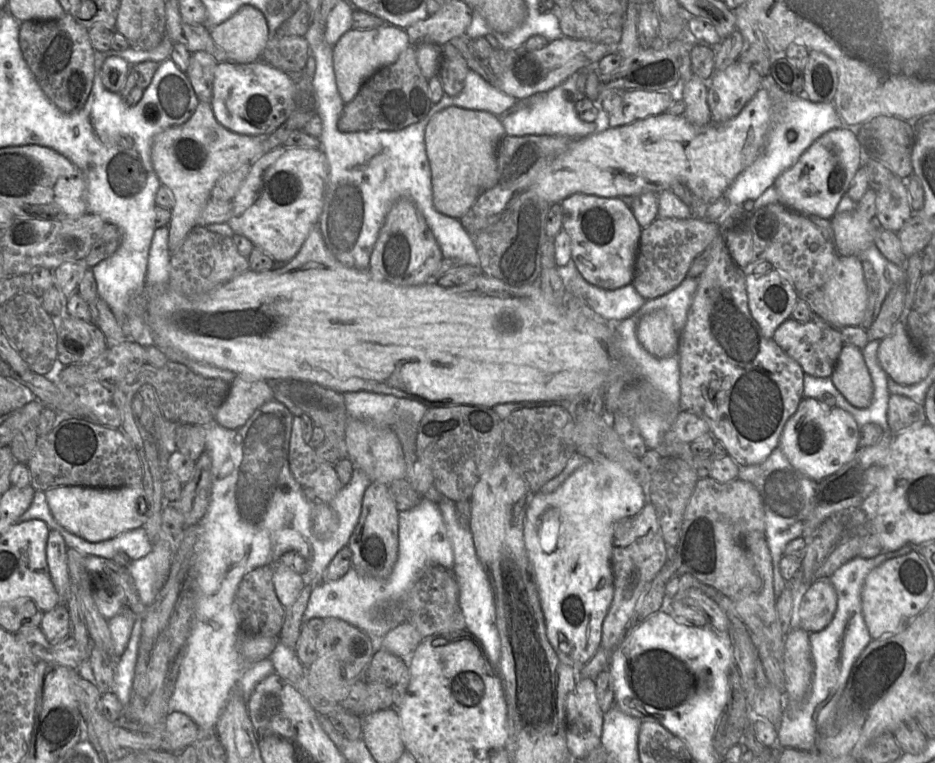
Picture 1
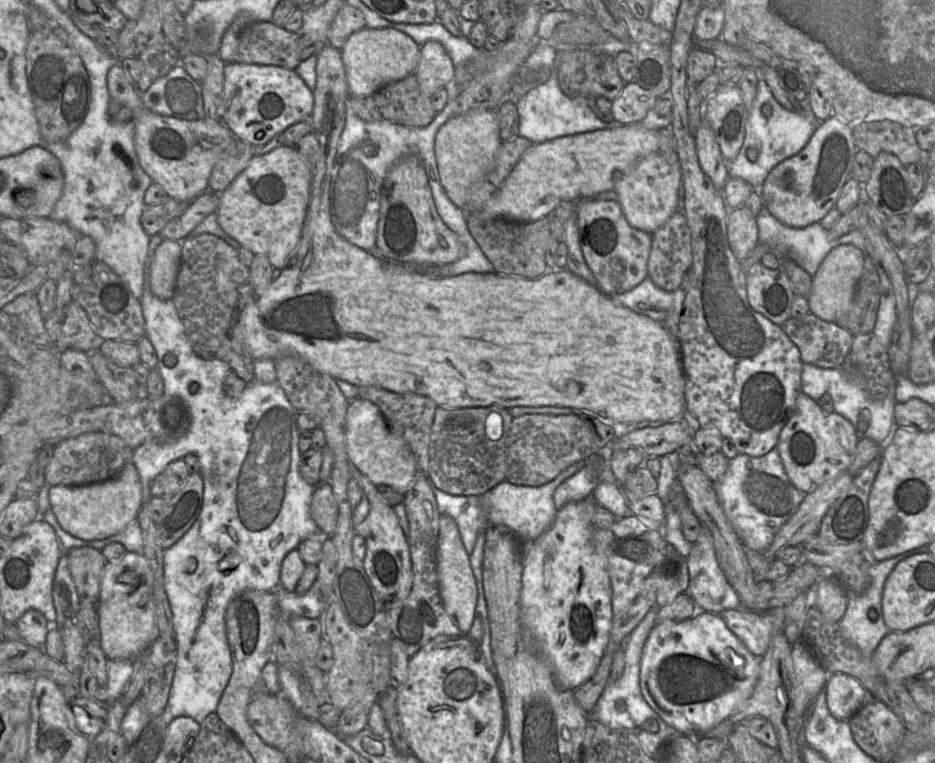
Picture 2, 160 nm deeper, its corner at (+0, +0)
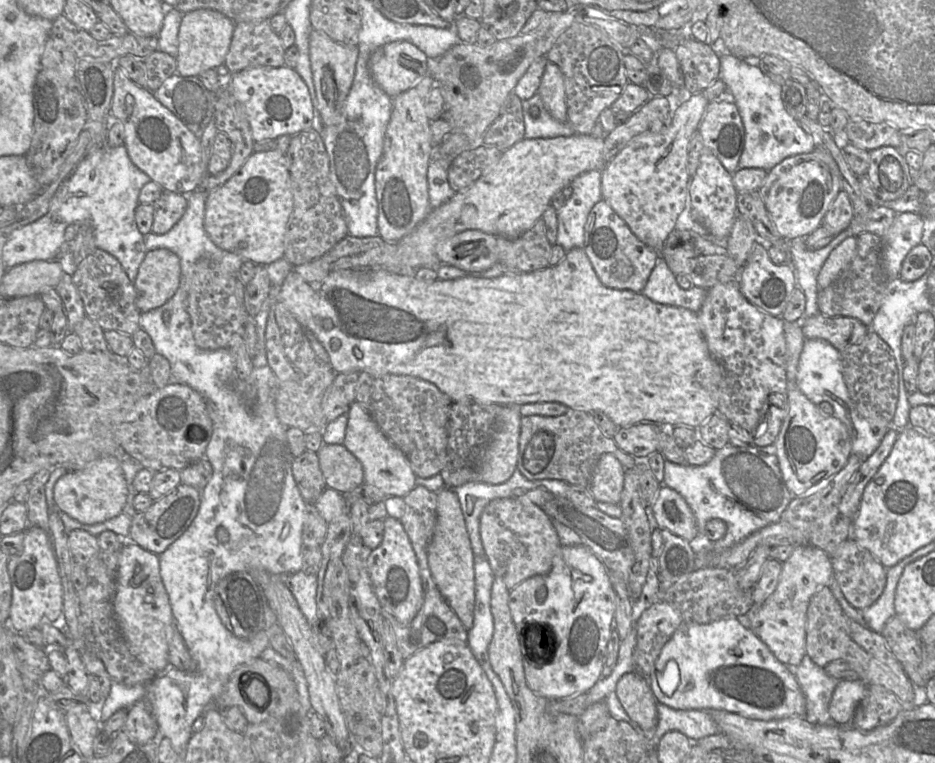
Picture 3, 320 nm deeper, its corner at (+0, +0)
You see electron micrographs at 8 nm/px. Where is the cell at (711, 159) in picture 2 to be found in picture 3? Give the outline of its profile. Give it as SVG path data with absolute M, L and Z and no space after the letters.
M705 147L693 177L689 181L689 205L691 214L715 240L725 241L728 237L737 213L737 195L732 173L727 171L719 159Z

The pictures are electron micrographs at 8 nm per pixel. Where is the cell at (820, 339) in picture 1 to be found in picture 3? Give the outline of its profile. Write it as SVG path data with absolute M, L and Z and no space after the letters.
M818 313L801 319L802 331L806 339L823 339L837 350L859 343L869 331L860 320L846 316L830 317Z

